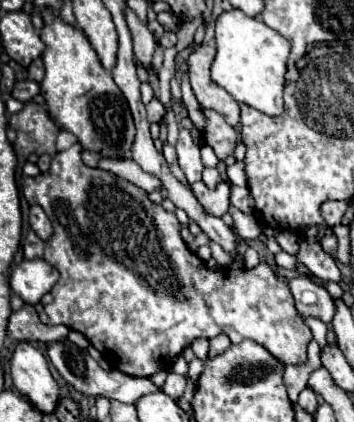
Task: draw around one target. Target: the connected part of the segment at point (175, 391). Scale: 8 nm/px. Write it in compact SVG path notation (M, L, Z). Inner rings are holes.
M169 373L167 381L163 383L163 387L159 387L159 391L163 391L165 395L169 395L171 399L179 399L183 395L183 389L185 389L185 375L177 375L177 373Z

